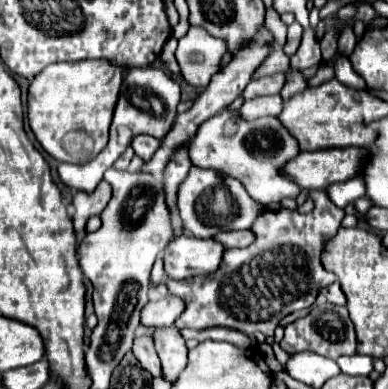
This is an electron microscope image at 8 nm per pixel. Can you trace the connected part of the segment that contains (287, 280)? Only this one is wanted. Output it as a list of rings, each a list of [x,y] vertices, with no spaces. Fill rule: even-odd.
[[[325,190],[310,191],[308,195],[314,202],[314,209],[308,215],[288,209],[264,209],[250,227],[256,239],[244,249],[226,249],[218,271],[212,275],[166,281],[168,293],[186,303],[186,309],[174,325],[178,329],[228,327],[246,335],[262,331],[268,335],[270,343],[282,317],[310,307],[316,301],[318,291],[336,281],[336,275],[324,269],[320,257],[326,243],[338,233],[344,211],[330,203]]]

